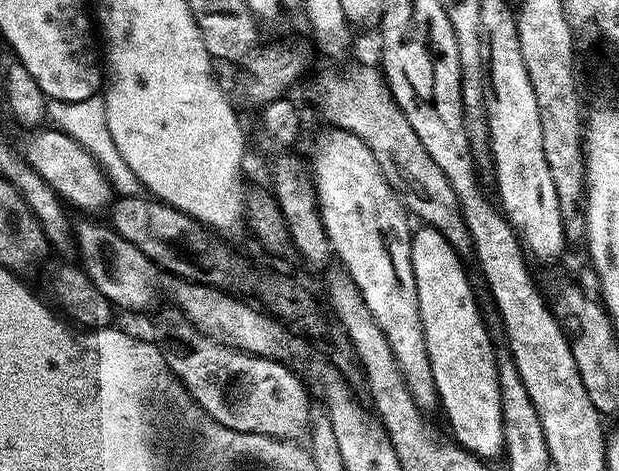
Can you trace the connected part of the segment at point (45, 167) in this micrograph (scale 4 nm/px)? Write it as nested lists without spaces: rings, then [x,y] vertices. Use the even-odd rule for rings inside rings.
[[[45,127],[37,130],[42,130],[42,132],[35,133],[26,142],[25,150],[23,148],[24,160],[54,188],[58,196],[68,205],[75,204],[82,208],[85,214],[97,214],[93,212],[99,211],[100,208],[108,209],[114,199],[115,191],[109,184],[104,170],[97,164],[96,158],[75,138],[69,137],[56,127]]]

